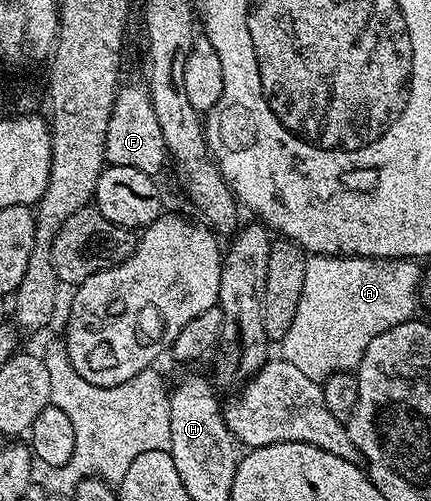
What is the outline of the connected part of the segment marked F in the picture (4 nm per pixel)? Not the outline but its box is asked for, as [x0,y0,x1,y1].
[104,80,169,174]

